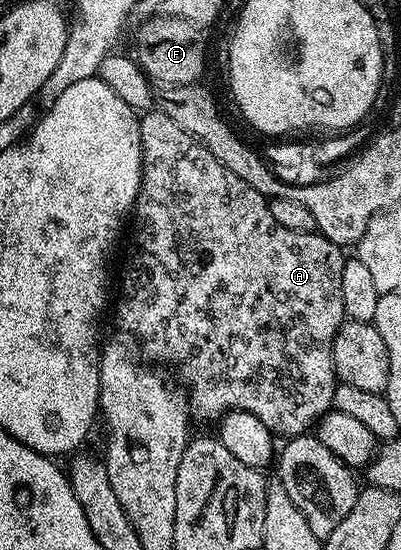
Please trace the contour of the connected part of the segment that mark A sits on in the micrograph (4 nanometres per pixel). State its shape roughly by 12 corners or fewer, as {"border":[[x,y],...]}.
{"border":[[168,113],[115,313],[190,412],[332,412],[344,250]]}

